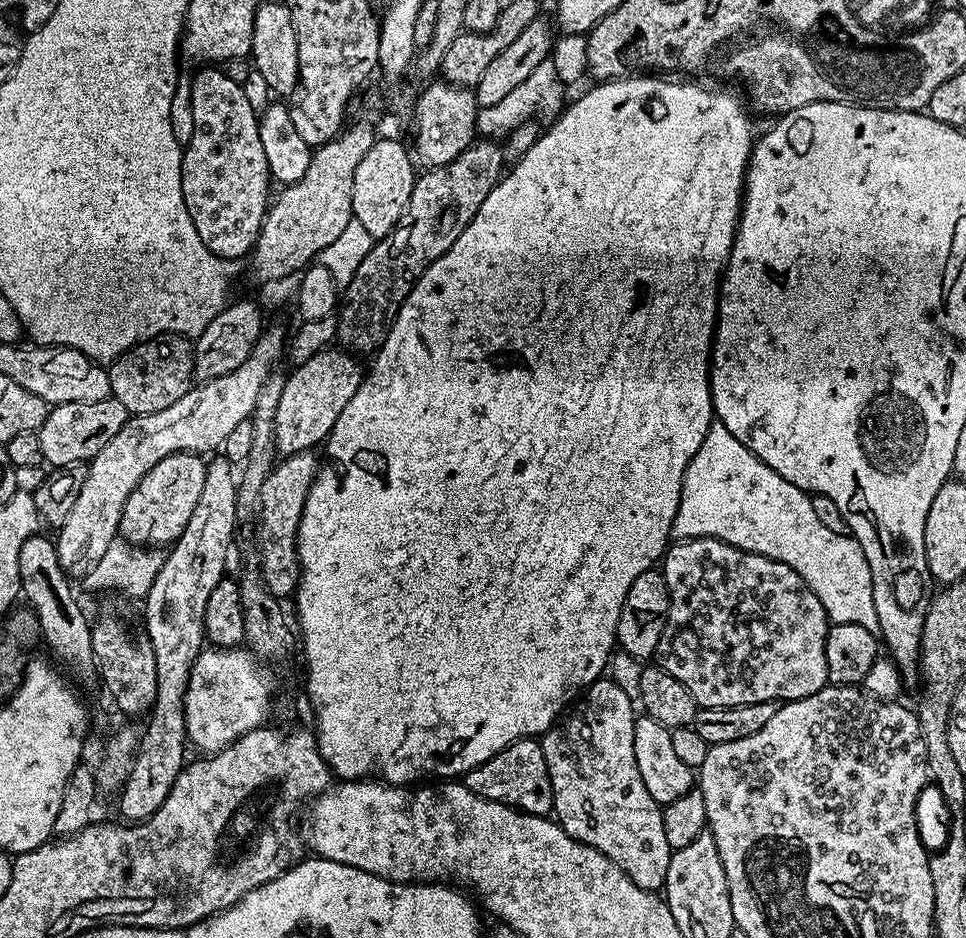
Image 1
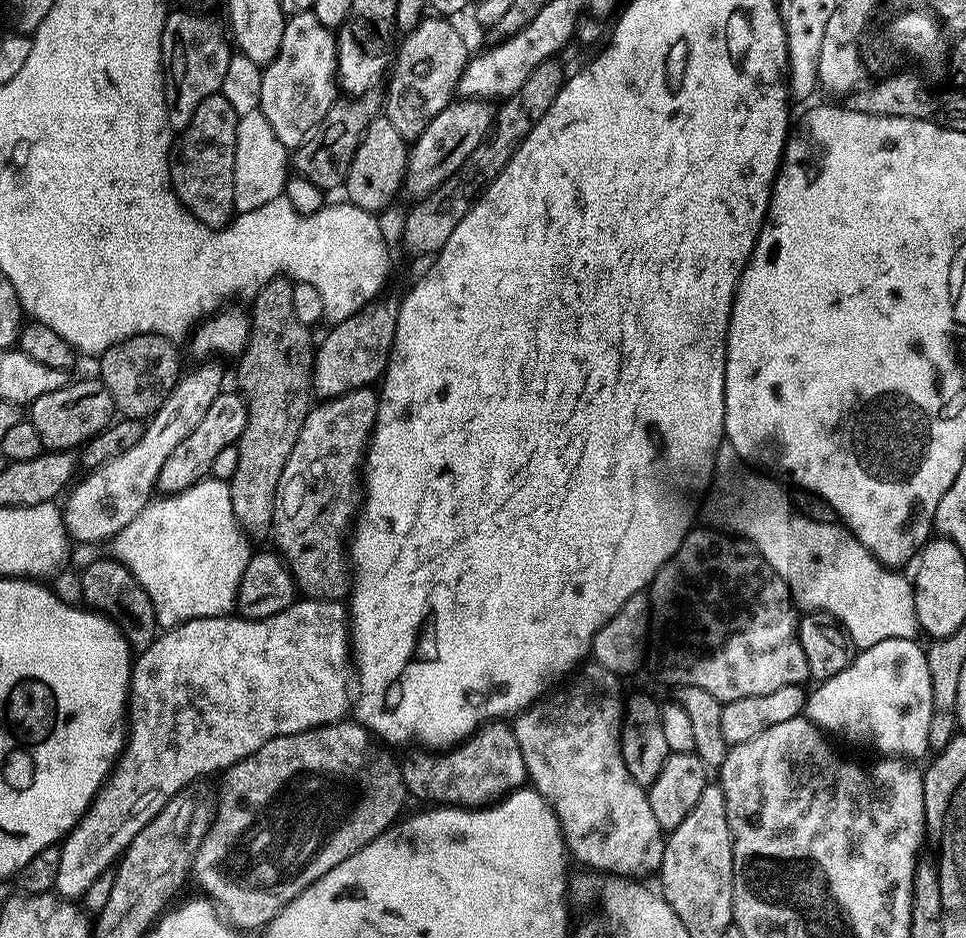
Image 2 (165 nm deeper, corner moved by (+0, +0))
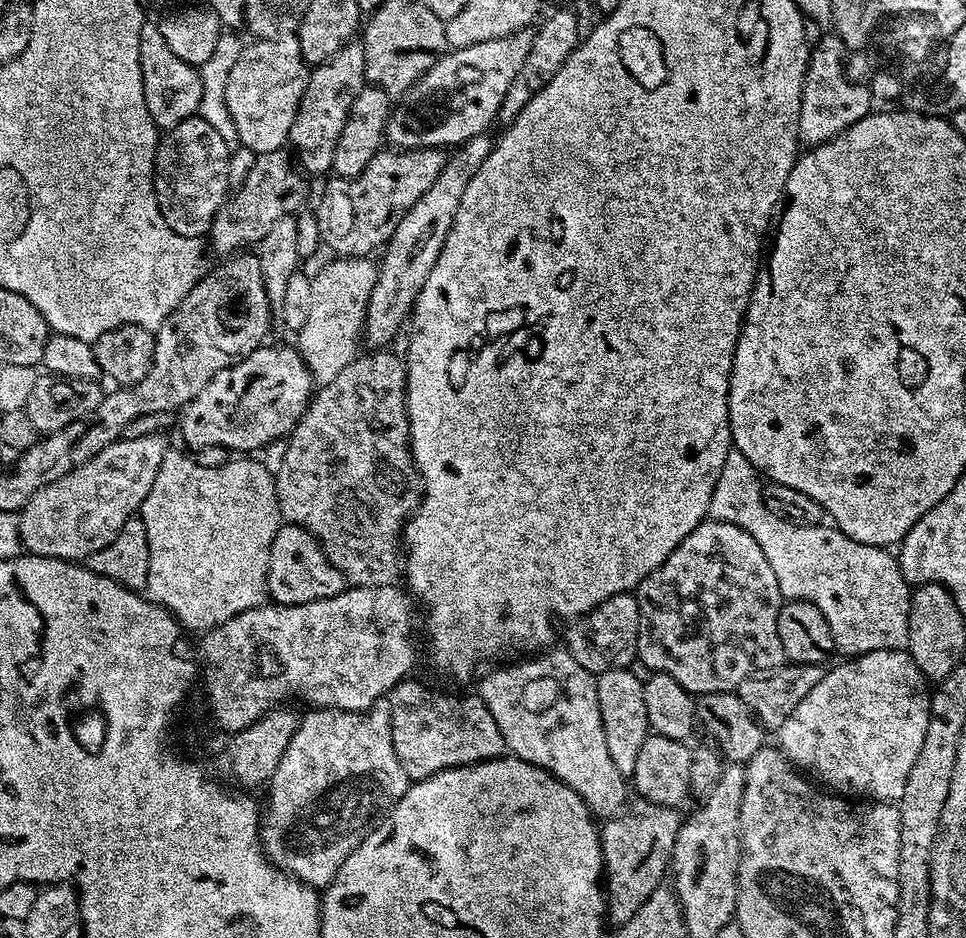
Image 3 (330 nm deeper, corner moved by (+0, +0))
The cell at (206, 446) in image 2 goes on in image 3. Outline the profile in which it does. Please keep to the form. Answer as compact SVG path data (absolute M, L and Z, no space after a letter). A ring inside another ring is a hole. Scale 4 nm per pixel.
M261 346L254 349L249 356L241 358L236 364L231 364L226 370L222 370L218 374L214 374L214 378L204 389L199 392L189 404L185 404L182 409L182 415L179 417L178 428L180 424L180 432L184 435L184 440L189 444L189 449L195 450L197 448L205 448L206 446L222 446L223 448L231 450L236 454L252 454L255 448L264 448L267 444L272 444L275 440L283 441L285 438L291 436L292 431L296 429L297 422L302 418L302 414L308 409L308 402L314 395L314 383L310 370L307 368L306 362L300 356L295 347L290 348L268 348L269 346Z

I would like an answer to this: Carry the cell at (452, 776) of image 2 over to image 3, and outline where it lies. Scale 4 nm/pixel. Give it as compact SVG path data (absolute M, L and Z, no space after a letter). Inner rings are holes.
M405 678L388 691L392 715L392 741L398 766L409 781L425 780L451 768L468 768L505 755L504 739L498 724L490 718L479 695L451 696L448 692L431 692L420 680Z

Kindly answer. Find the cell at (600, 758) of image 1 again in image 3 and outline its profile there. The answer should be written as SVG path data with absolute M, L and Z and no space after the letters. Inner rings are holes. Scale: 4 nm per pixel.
M548 650L531 658L520 658L517 664L508 664L505 668L486 673L478 689L480 701L490 712L490 718L498 724L504 747L515 759L542 768L555 780L570 786L593 817L615 816L625 807L624 795L630 792L630 788L626 777L618 774L614 762L610 762L610 752L606 750L606 732L602 730L602 716L598 710L596 676L578 666L568 651L556 651Z

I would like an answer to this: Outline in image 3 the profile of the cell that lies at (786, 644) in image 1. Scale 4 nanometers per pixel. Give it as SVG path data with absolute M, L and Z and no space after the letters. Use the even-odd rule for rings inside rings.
M705 519L658 570L637 586L634 595L640 611L636 660L644 663L649 673L670 674L678 686L696 696L735 692L746 678L767 674L785 663L782 638L778 638L778 614L782 603L778 578L774 578L774 569L766 562L762 546L738 526Z

